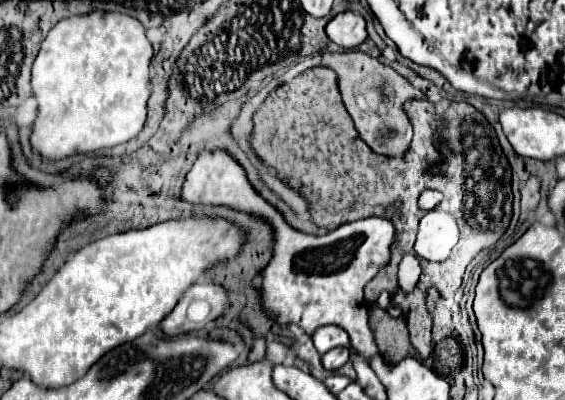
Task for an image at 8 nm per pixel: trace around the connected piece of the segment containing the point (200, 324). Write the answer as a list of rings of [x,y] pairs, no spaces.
[[[201,282],[187,290],[175,310],[163,320],[161,328],[167,336],[181,336],[203,330],[229,308],[229,290],[215,282]]]

